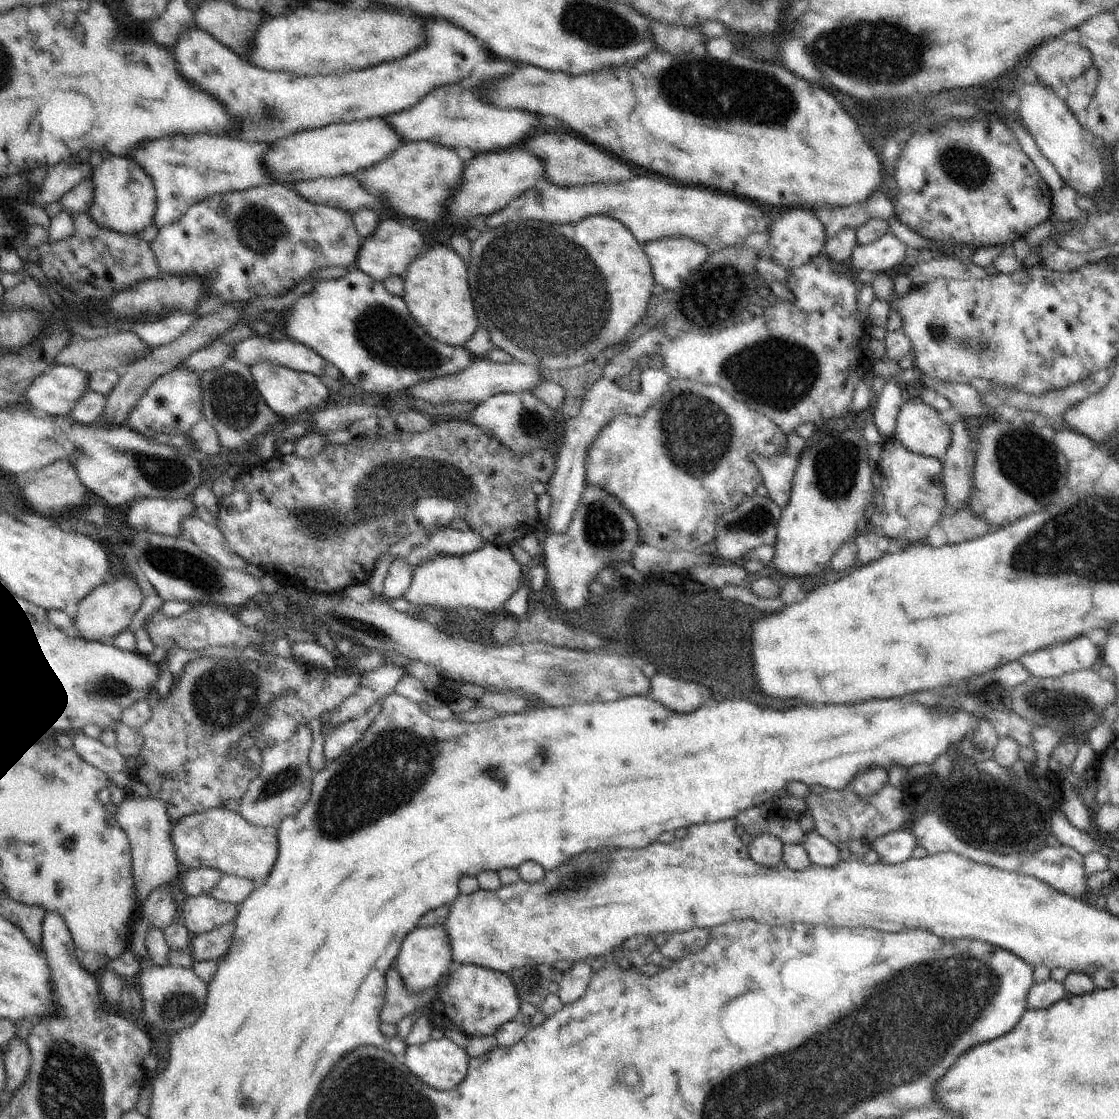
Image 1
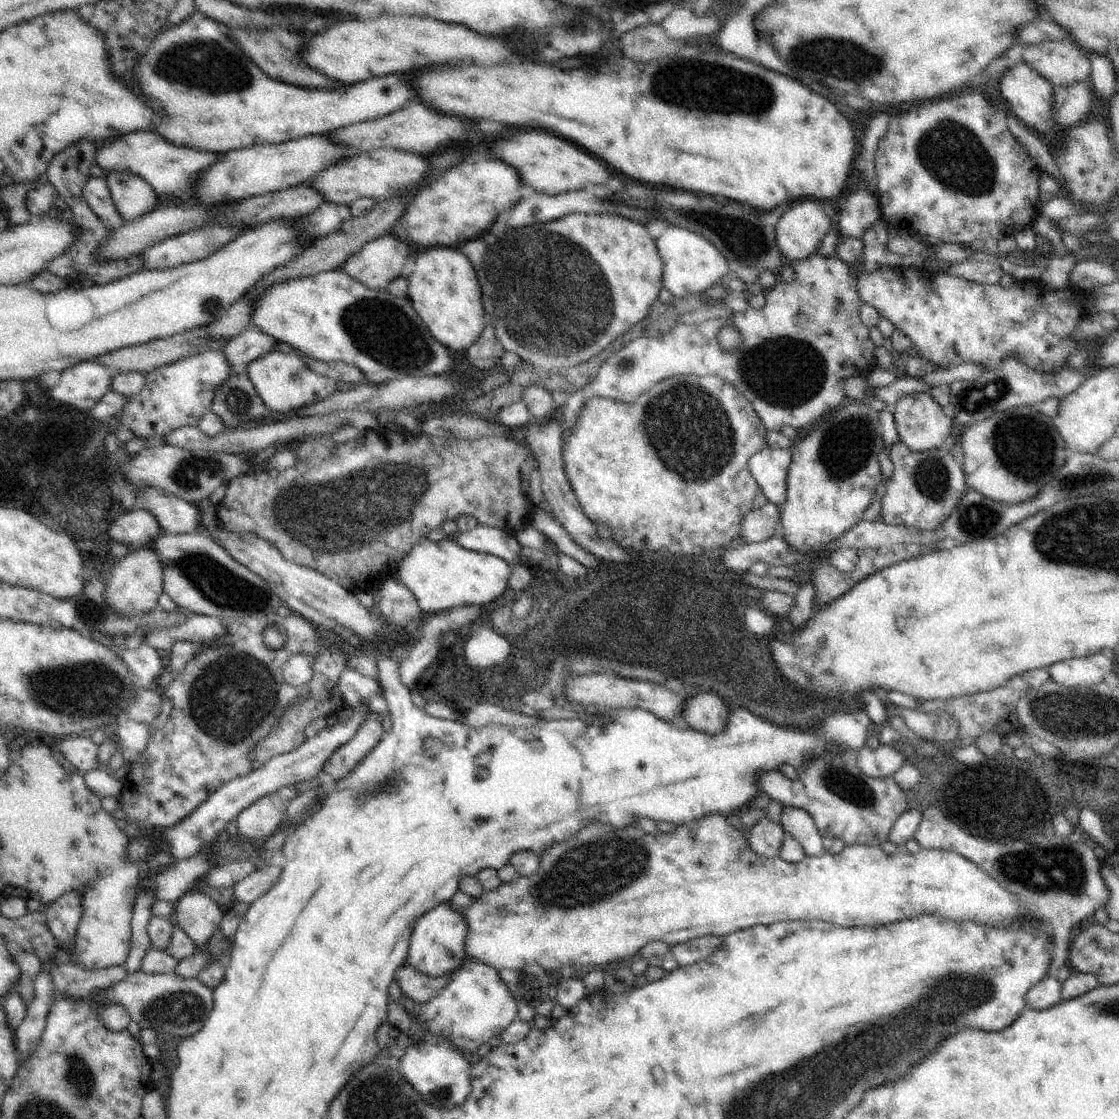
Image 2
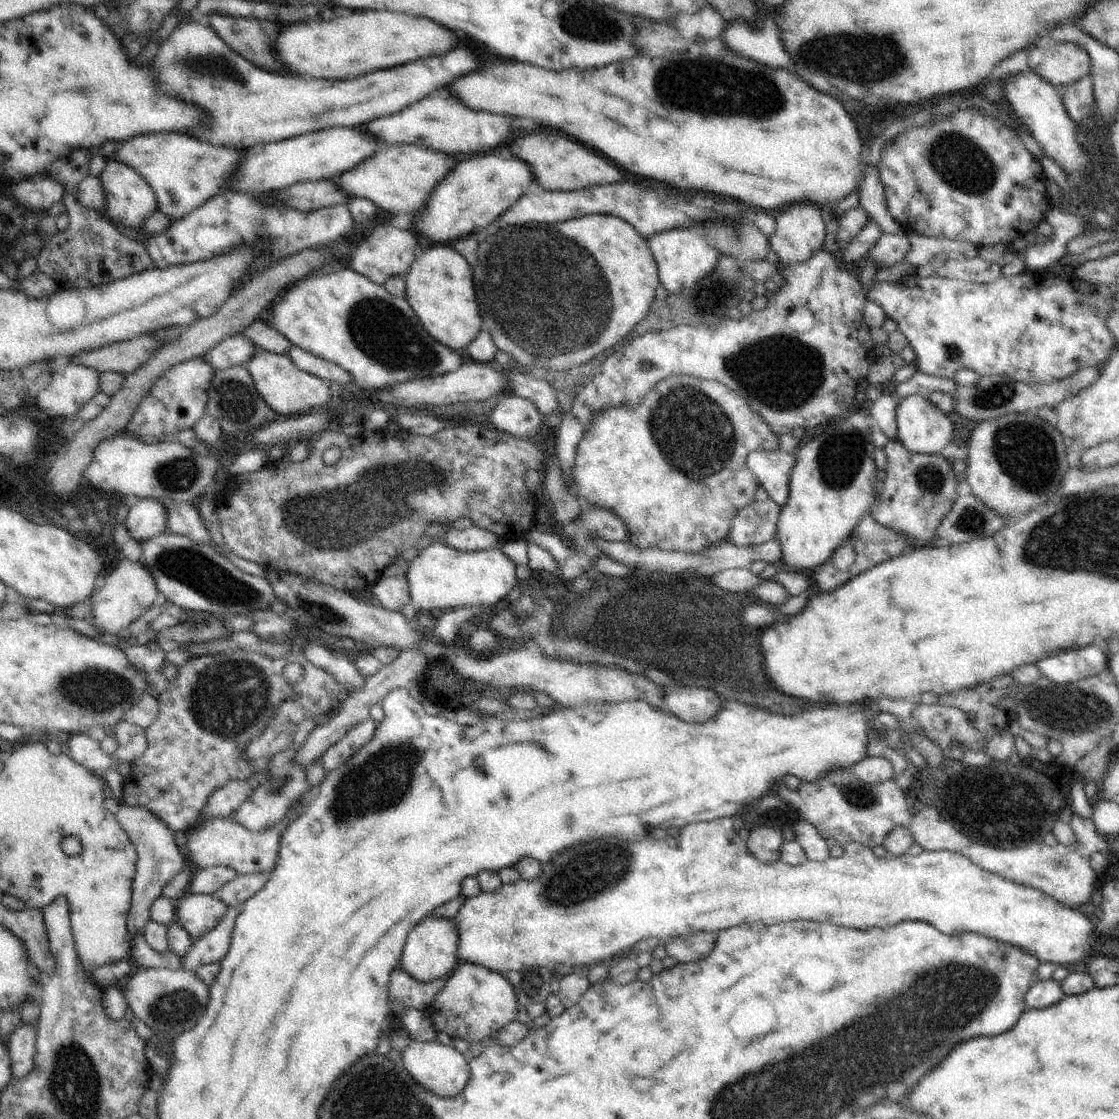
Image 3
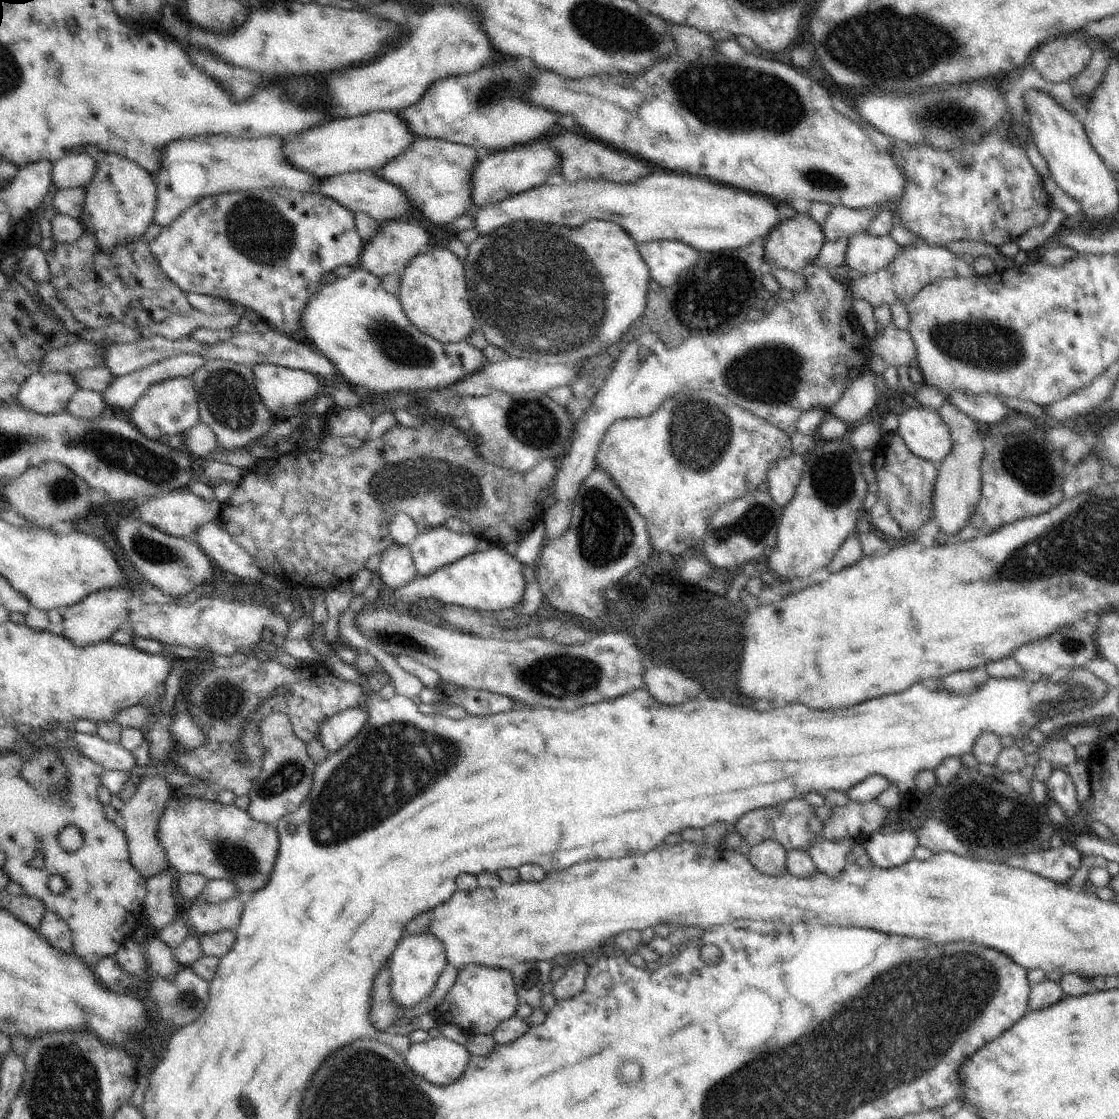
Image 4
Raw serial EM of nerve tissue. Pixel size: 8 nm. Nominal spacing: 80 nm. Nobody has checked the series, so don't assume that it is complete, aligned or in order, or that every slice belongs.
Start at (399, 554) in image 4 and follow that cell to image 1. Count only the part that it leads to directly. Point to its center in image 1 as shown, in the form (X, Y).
(399, 578)

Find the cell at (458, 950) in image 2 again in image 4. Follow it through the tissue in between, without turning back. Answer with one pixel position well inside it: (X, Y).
(414, 970)

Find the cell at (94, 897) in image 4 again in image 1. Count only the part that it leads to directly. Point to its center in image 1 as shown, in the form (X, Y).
(37, 798)

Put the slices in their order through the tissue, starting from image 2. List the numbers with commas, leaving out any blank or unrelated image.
2, 3, 1, 4

